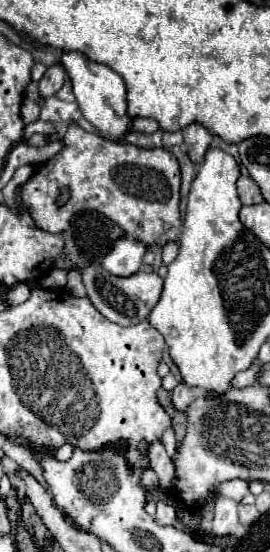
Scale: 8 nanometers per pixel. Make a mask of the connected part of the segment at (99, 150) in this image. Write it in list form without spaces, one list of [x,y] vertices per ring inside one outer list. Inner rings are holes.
[[[71,123],[63,137],[63,149],[21,185],[21,203],[35,225],[49,233],[67,231],[71,217],[89,209],[105,213],[105,217],[117,223],[129,237],[147,247],[165,245],[167,241],[177,241],[181,237],[179,183],[179,163],[167,149],[141,149],[107,141]],[[63,189],[67,189],[69,199],[57,207],[57,195]]]

